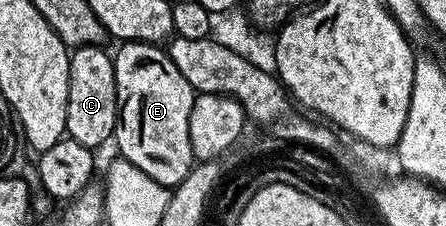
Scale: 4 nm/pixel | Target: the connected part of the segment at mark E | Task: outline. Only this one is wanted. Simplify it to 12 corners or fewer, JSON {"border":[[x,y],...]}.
{"border":[[168,51],[113,56],[115,145],[170,190],[195,167],[191,82]]}

